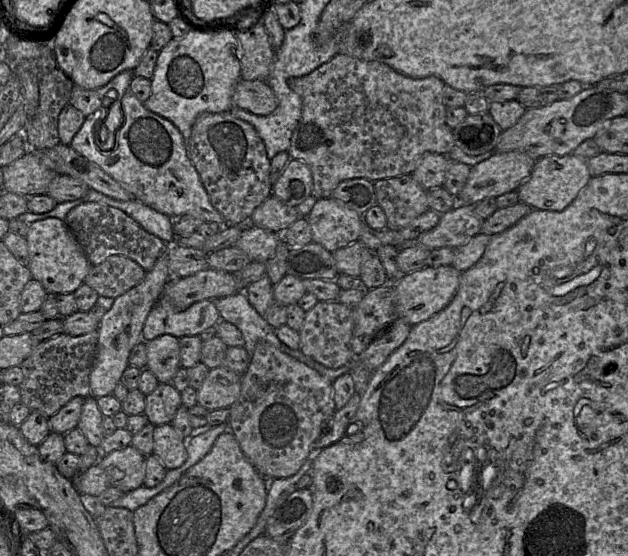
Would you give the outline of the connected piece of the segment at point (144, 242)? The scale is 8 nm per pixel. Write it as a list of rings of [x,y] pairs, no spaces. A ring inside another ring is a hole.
[[[83,203],[68,212],[65,223],[92,266],[101,264],[109,256],[122,255],[132,259],[148,272],[159,257],[167,253],[167,243],[144,230],[123,211],[108,205]]]

